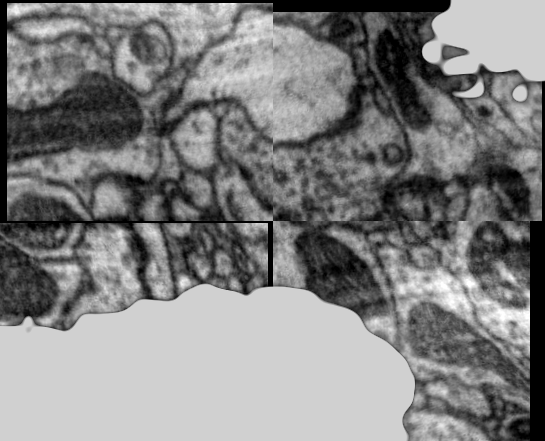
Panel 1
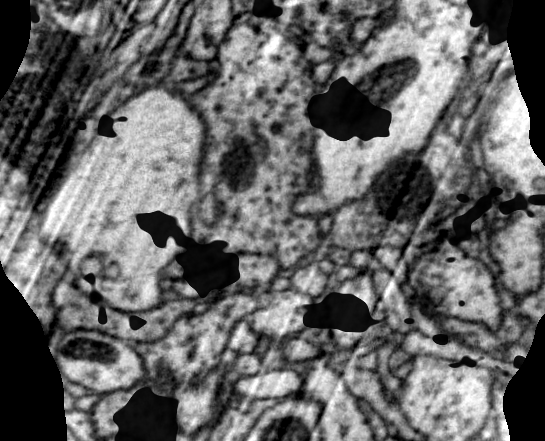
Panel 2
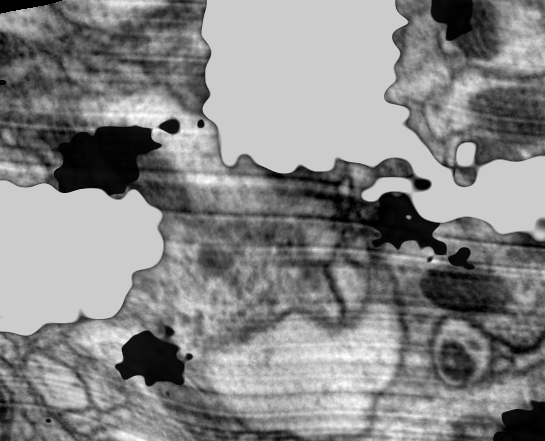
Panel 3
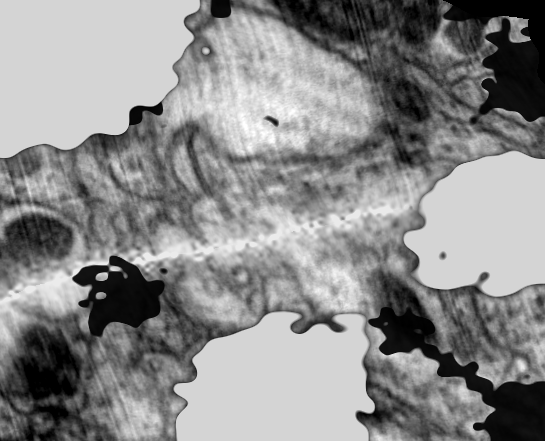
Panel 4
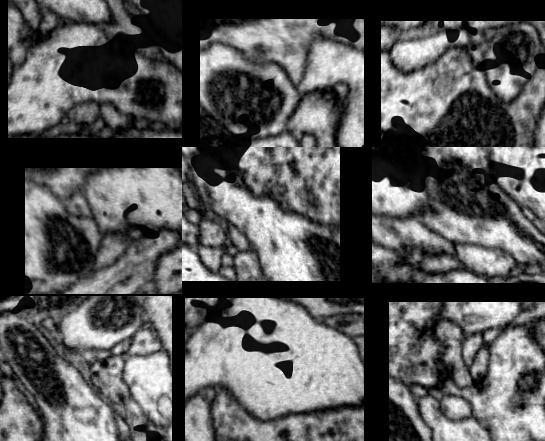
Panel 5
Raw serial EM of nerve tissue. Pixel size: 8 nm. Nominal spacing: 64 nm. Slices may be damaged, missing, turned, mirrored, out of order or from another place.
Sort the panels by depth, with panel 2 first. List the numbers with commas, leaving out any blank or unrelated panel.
2, 4, 3, 5, 1

